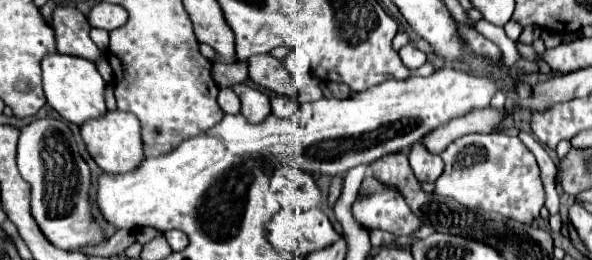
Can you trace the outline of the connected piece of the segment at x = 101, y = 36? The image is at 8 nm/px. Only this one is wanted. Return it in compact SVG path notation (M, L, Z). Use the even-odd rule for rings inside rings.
M90 29L90 39L102 49L102 51L106 51L108 49L108 41L110 41L110 37L108 37L108 31L104 31L104 29Z

